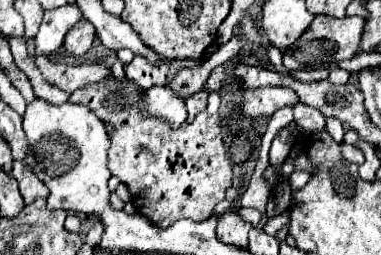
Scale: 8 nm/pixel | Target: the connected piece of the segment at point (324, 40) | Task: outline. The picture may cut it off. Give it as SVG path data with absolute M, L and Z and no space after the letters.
M315 16L311 26L303 32L303 36L287 50L283 50L283 66L289 70L313 70L321 68L325 64L349 60L359 50L363 34L363 18L359 16L345 16L345 18L327 18L327 16Z

